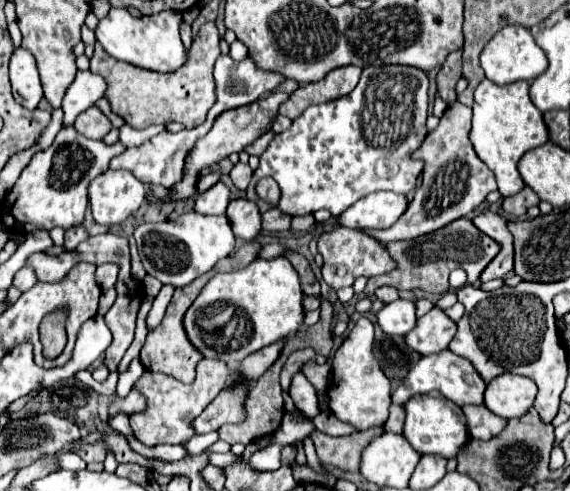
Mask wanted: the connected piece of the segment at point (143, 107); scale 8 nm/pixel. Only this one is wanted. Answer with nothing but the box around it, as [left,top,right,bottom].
[91,21,219,129]

